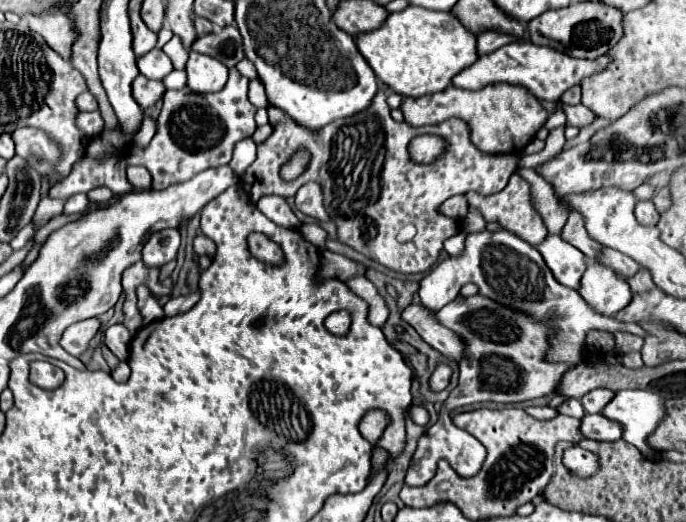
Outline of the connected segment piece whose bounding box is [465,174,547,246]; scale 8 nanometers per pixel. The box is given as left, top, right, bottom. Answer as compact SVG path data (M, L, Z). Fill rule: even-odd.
M513 174L509 178L509 184L501 192L495 192L495 194L489 194L489 196L481 196L477 192L467 192L465 196L467 196L469 206L477 208L487 222L499 222L505 230L513 232L515 236L529 242L531 246L537 246L547 236L547 228L543 228L543 220L539 220L539 216L535 216L535 212L531 208L529 184L519 174Z

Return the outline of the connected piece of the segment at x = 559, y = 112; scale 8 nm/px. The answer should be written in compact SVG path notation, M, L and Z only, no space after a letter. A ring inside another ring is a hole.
M557 104L555 112L549 114L549 118L547 118L547 122L545 122L545 128L547 128L547 130L553 130L553 128L557 128L557 126L565 126L565 112L563 112L563 108L561 108L559 104Z

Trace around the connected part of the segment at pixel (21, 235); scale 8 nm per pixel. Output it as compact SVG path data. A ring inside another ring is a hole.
M29 222L29 226L25 226L25 228L21 228L19 232L16 234L15 238L10 242L11 248L15 250L21 250L33 236L35 236L35 232L37 232L37 226L33 224L33 222Z

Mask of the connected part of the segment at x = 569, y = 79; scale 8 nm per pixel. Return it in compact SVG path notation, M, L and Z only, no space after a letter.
M521 40L521 42L507 44L491 54L481 56L473 66L461 70L453 78L453 86L459 86L463 90L481 90L489 84L507 82L507 84L519 84L519 86L527 88L537 100L557 102L565 90L581 84L581 80L587 76L603 72L609 64L611 64L611 56L607 56L607 54L599 56L595 60L579 60L579 58L573 58L555 48L537 46L531 40Z

